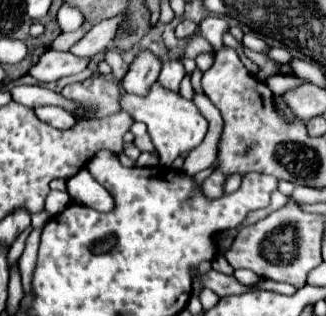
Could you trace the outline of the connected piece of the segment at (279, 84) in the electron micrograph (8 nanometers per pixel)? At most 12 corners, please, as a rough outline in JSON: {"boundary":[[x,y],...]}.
{"boundary":[[273,75],[265,79],[273,95],[285,95],[309,81],[297,75]]}

